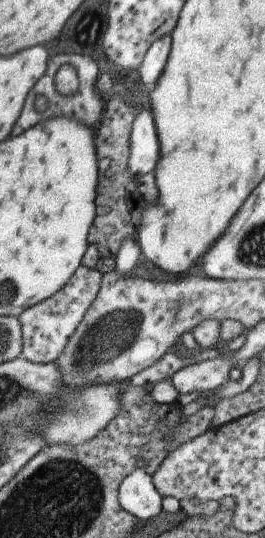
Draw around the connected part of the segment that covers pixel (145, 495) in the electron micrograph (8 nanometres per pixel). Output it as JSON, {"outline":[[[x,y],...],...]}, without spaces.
{"outline":[[[134,470],[120,483],[118,489],[120,506],[144,521],[162,512],[162,497],[153,483],[151,471]]]}

